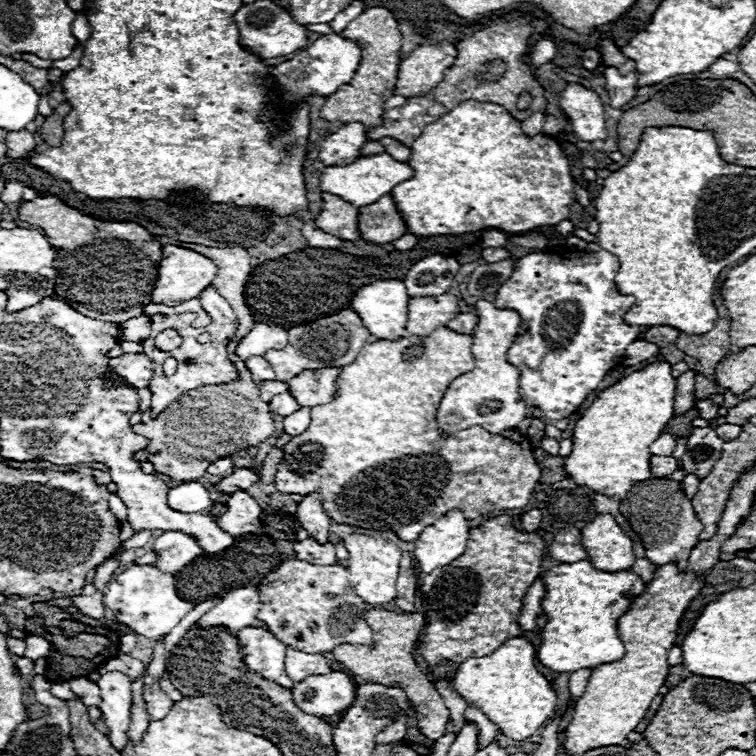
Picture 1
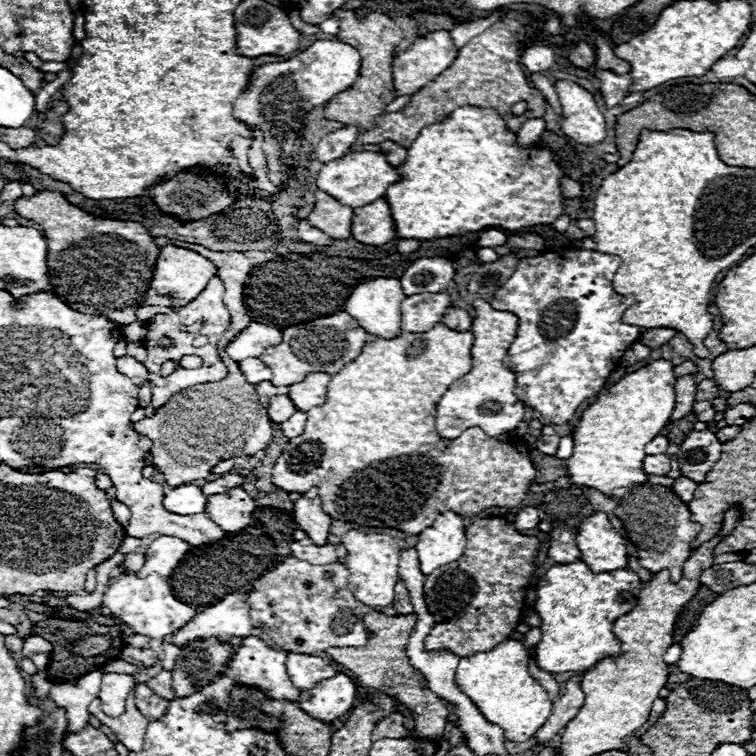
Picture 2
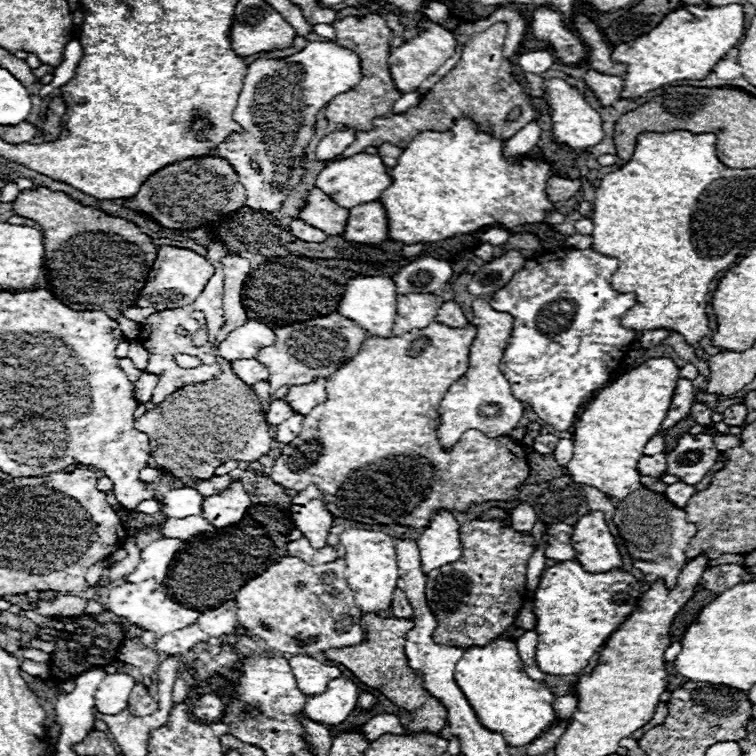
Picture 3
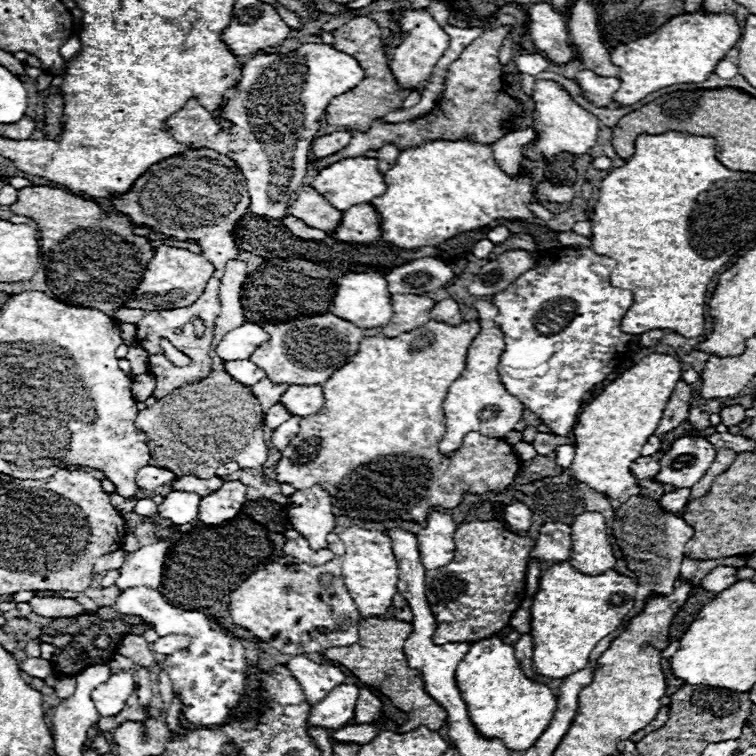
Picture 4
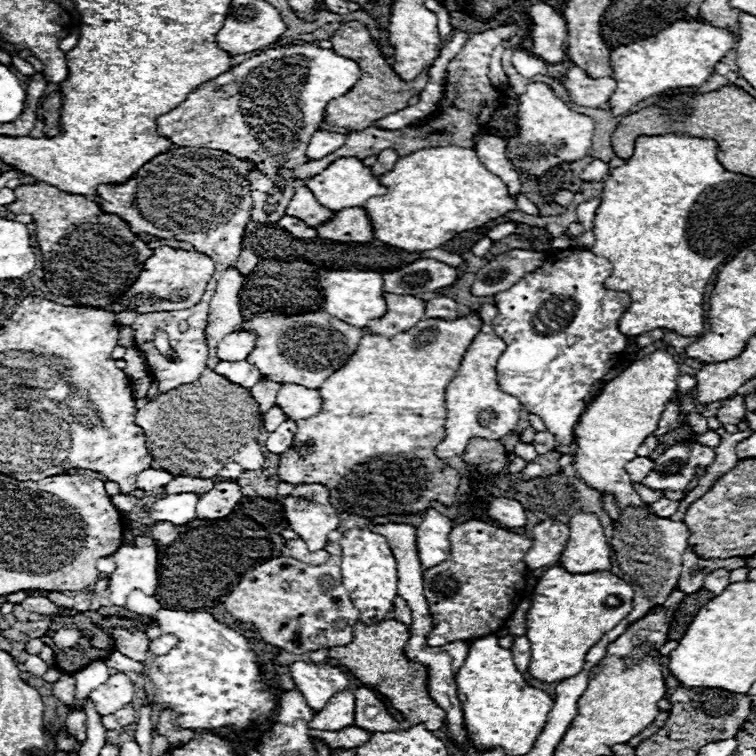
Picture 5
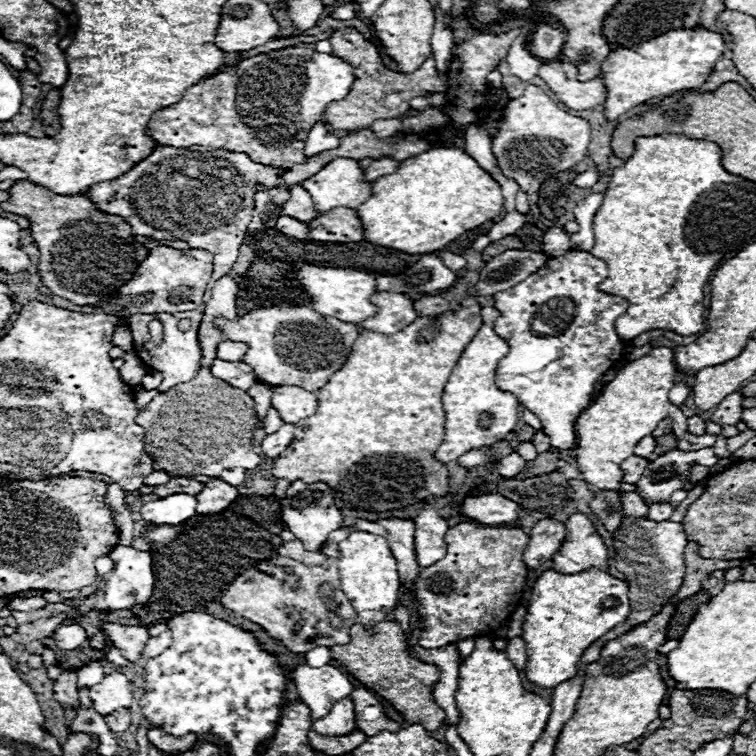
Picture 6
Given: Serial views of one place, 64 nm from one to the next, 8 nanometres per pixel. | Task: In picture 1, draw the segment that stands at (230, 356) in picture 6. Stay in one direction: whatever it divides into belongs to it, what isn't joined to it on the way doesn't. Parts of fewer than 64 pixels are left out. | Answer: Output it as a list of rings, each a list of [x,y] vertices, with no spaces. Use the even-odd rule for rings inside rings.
[[[256,322],[254,328],[240,340],[234,354],[248,360],[252,356],[264,356],[270,348],[284,348],[284,344],[288,344],[288,334],[284,328]]]

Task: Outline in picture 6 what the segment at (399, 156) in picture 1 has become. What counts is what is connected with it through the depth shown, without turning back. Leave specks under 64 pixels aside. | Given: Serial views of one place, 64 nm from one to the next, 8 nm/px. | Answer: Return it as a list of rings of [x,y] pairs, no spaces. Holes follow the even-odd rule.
[[[390,158],[374,160],[374,162],[364,170],[364,178],[366,178],[368,182],[374,182],[376,178],[380,178],[380,176],[384,176],[384,174],[392,174],[392,172],[396,172],[396,168],[398,168],[398,162],[390,160]]]

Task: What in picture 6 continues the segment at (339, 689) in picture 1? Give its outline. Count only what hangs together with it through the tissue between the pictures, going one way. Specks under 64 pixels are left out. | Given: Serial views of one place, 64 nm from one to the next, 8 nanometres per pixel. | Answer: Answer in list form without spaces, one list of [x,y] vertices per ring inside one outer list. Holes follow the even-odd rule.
[[[344,698],[332,706],[328,716],[312,722],[312,730],[324,736],[344,736],[356,730],[354,704],[350,698]]]

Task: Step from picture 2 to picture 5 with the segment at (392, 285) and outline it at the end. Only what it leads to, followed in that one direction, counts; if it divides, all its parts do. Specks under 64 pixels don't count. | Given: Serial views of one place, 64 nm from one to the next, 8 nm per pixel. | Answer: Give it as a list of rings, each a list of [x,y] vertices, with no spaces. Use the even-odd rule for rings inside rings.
[[[326,270],[314,274],[316,288],[322,292],[322,312],[344,320],[346,324],[354,324],[358,328],[366,328],[368,320],[382,318],[386,312],[386,304],[382,300],[382,274],[364,272],[364,270]]]

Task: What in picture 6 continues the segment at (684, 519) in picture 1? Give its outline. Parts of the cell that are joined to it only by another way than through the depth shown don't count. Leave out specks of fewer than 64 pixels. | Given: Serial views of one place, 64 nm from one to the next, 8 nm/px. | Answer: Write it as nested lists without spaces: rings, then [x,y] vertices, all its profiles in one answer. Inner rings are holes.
[[[624,518],[622,526],[618,528],[614,540],[622,542],[624,546],[616,546],[618,548],[618,562],[616,568],[626,576],[628,582],[628,600],[632,604],[632,612],[628,614],[628,620],[624,620],[624,624],[618,624],[616,628],[612,628],[612,632],[606,632],[600,640],[596,640],[596,644],[592,644],[584,656],[580,656],[580,664],[578,664],[578,672],[584,672],[586,666],[590,662],[596,660],[598,652],[604,648],[606,642],[626,634],[628,630],[632,630],[634,626],[648,622],[652,616],[656,616],[662,606],[674,598],[684,582],[684,574],[686,574],[686,564],[684,564],[684,548],[688,544],[686,540],[686,532],[682,528],[682,524],[678,522],[652,522],[652,520],[636,520],[636,518]]]

